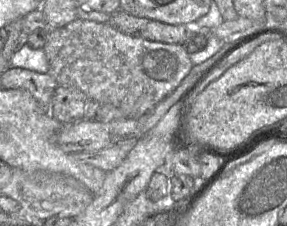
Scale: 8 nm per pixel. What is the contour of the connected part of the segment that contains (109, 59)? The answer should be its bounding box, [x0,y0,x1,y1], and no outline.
[43,18,193,120]

